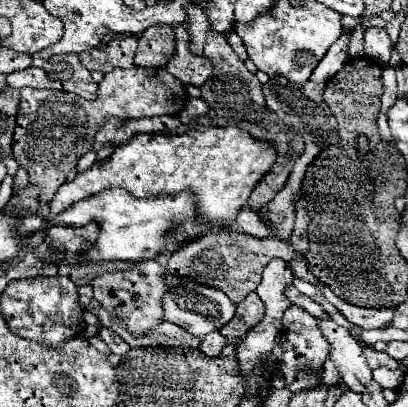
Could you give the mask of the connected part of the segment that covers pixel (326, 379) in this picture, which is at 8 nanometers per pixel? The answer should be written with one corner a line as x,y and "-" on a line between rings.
327,360
327,362
325,362
325,368
323,368
321,378
323,378
323,384
329,384
329,386
341,380
341,376
339,376
339,372
337,372
337,368
333,366
333,362
331,362
331,360

